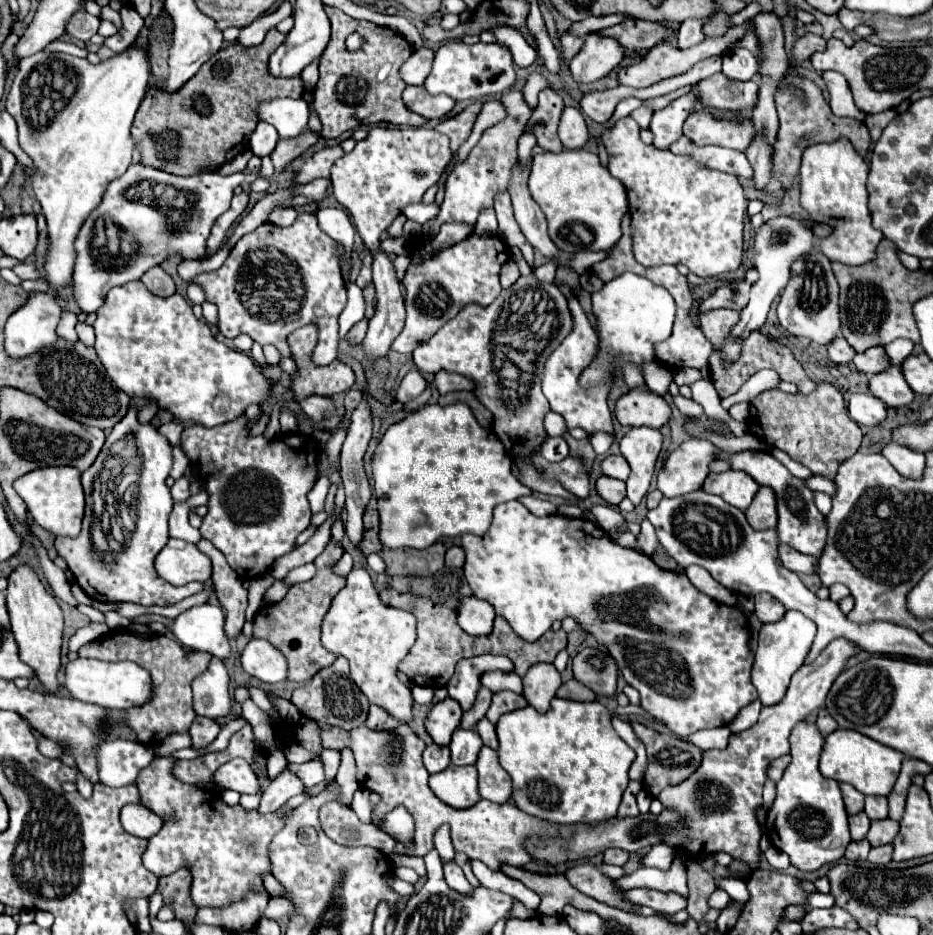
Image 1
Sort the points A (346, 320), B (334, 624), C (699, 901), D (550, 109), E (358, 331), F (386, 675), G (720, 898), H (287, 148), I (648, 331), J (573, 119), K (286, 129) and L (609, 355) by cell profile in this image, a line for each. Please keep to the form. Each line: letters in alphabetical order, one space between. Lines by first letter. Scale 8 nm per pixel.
A
B F
C
D
E
G
H
I L
J
K

